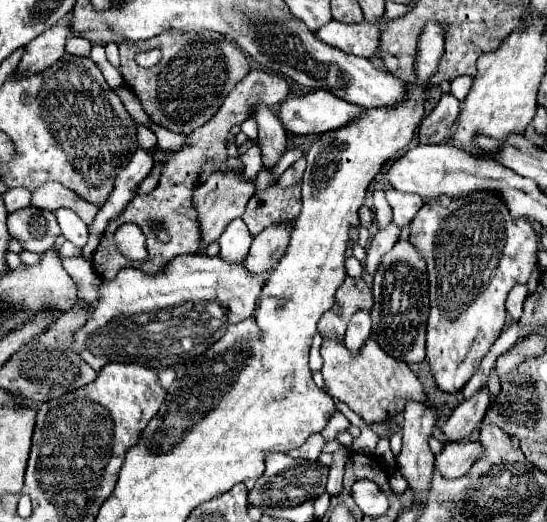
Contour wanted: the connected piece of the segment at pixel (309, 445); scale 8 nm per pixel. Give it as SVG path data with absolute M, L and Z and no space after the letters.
M311 434L301 448L297 448L297 450L293 450L293 452L289 452L289 454L291 454L291 456L301 456L301 458L305 458L305 460L317 460L319 454L323 452L325 442L327 442L327 440L325 440L321 434Z

